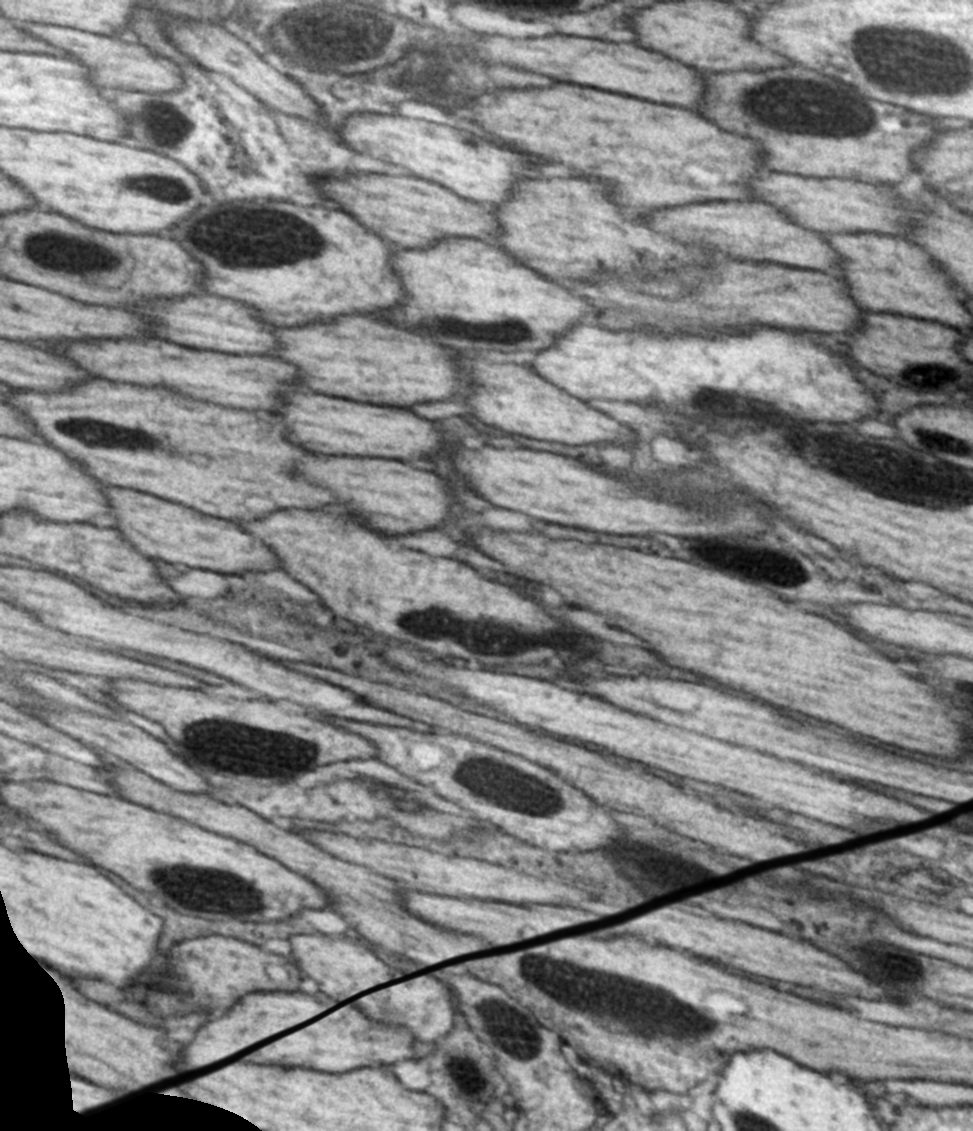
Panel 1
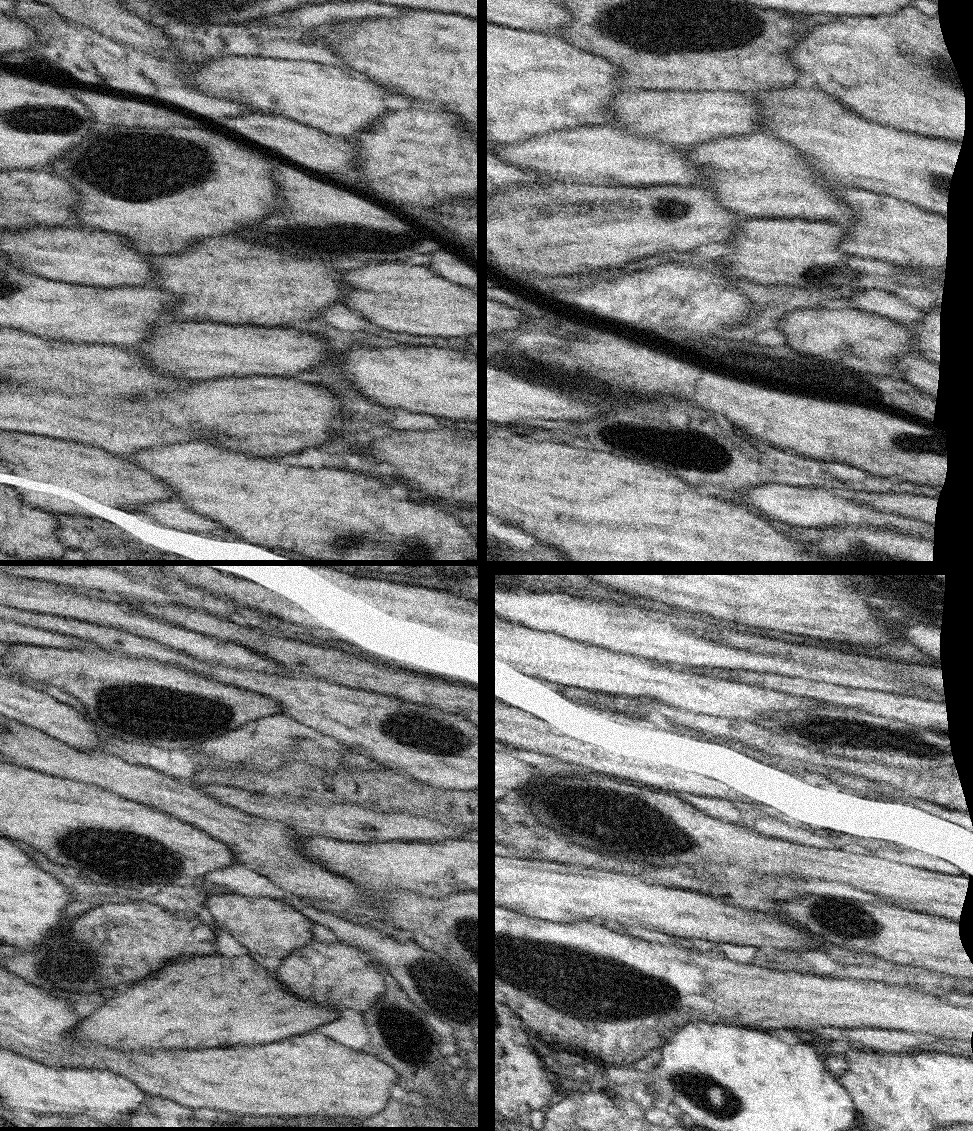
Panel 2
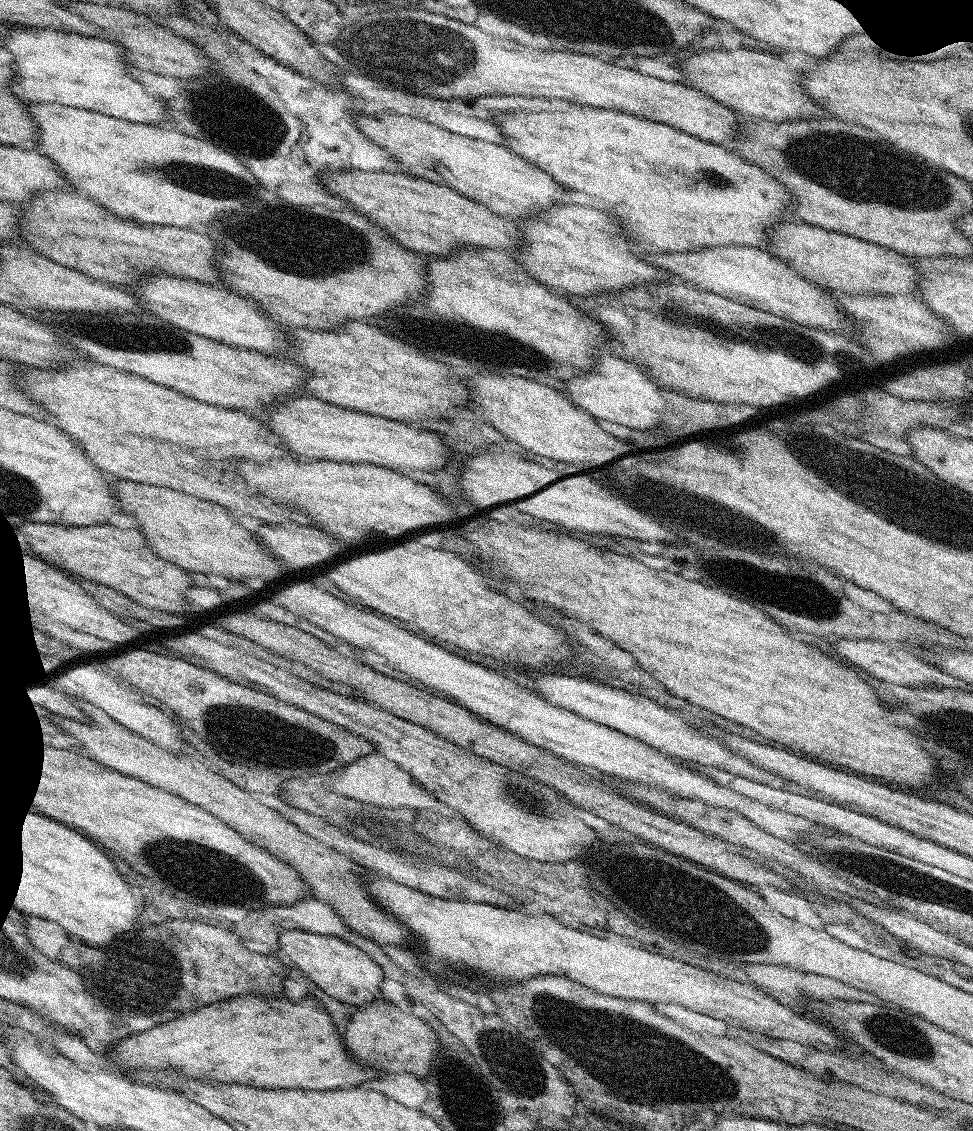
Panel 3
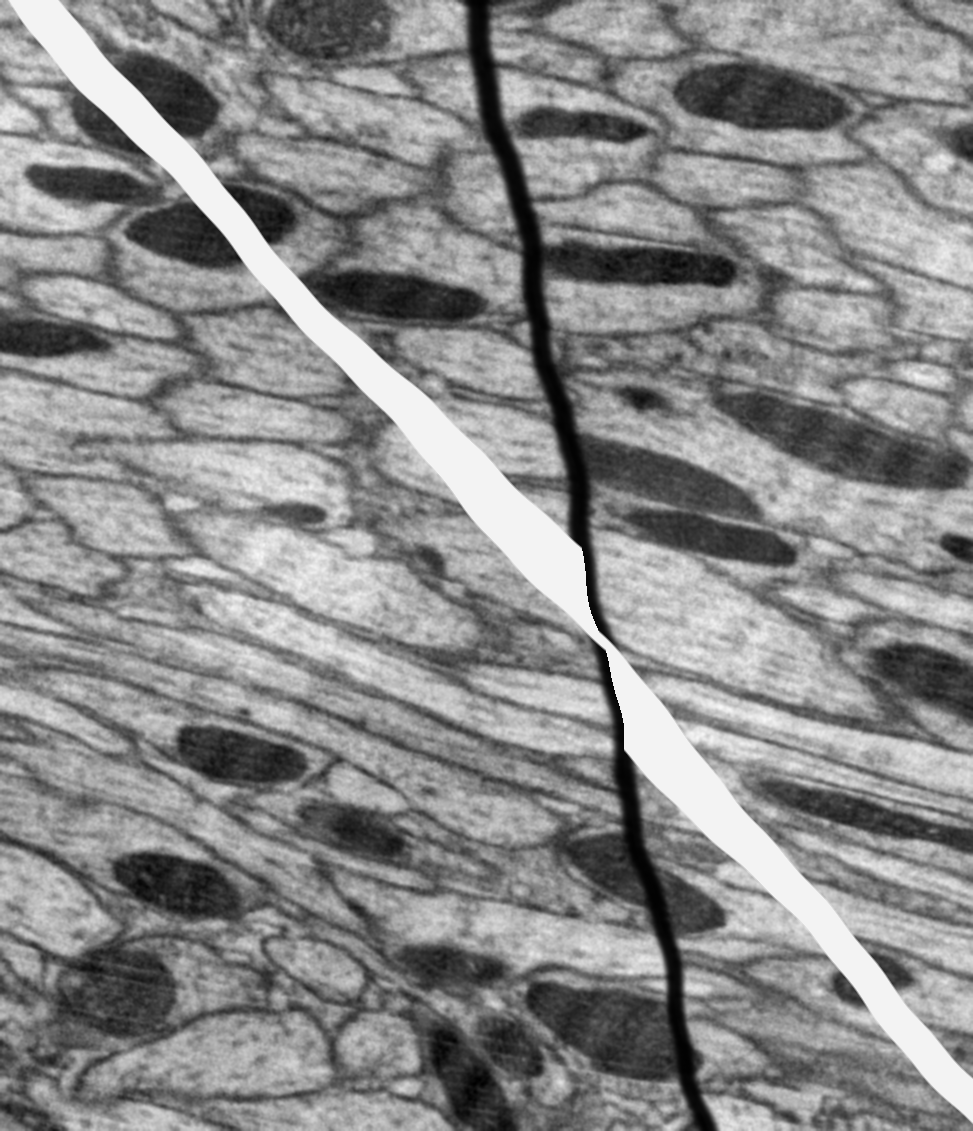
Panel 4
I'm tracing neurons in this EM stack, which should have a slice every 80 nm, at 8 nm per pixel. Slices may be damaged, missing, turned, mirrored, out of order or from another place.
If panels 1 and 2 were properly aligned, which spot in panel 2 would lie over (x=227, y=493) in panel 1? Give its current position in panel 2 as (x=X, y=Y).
(x=138, y=433)

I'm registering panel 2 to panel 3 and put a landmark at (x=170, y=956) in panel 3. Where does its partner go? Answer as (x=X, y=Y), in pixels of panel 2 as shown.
(x=89, y=942)

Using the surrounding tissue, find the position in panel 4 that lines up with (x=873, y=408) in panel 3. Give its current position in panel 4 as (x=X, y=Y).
(x=822, y=371)

